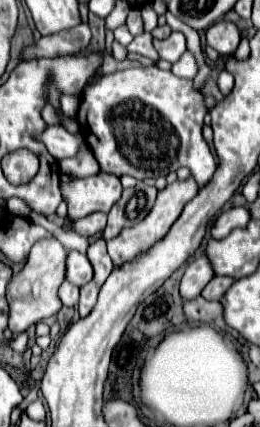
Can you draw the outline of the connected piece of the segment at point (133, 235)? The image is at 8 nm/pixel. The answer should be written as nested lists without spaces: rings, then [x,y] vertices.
[[[189,177],[187,181],[175,181],[171,185],[167,185],[163,191],[159,191],[155,207],[151,209],[151,213],[147,215],[147,219],[143,219],[143,223],[135,225],[135,227],[127,227],[123,229],[115,239],[107,241],[107,249],[111,255],[111,261],[115,267],[121,267],[123,263],[129,263],[131,259],[135,259],[139,253],[147,251],[147,247],[153,247],[159,239],[163,239],[163,235],[167,235],[167,231],[171,229],[171,225],[175,223],[175,219],[179,219],[185,203],[189,199],[193,199],[199,191],[199,185],[195,183],[193,177]]]

